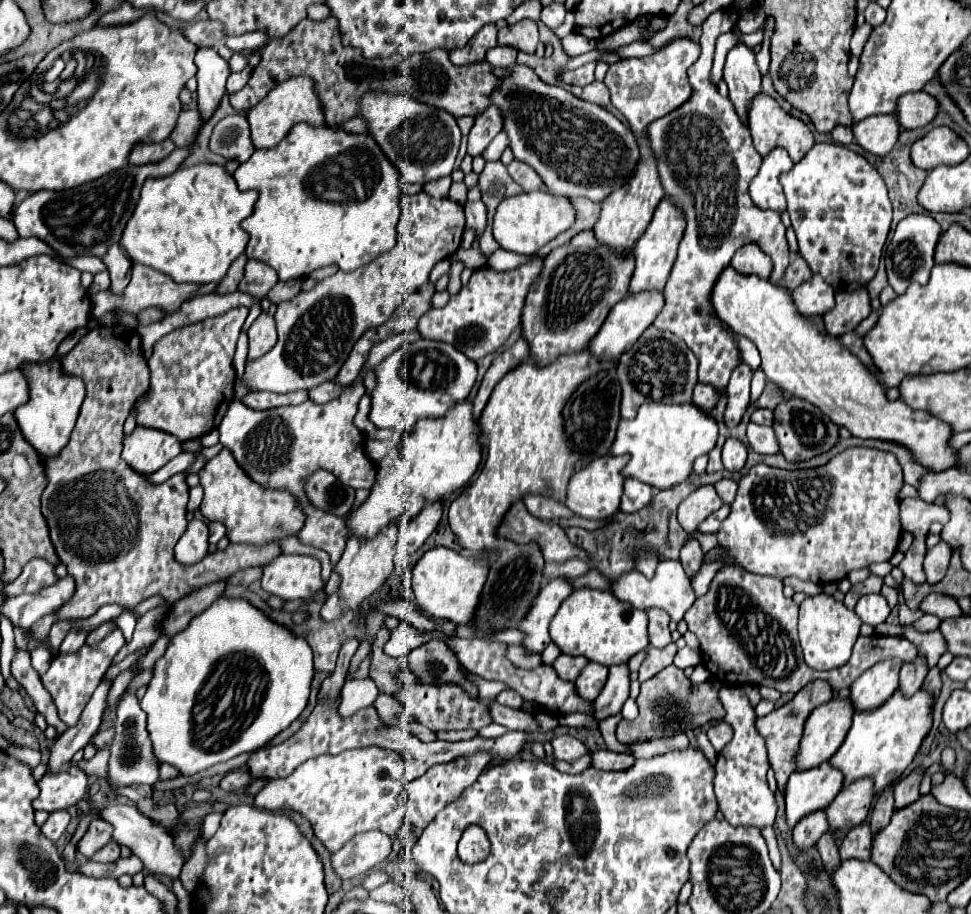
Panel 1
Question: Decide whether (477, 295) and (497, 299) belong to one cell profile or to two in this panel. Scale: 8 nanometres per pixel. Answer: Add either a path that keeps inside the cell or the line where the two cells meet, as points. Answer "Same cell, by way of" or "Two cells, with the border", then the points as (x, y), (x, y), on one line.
Same cell, by way of (487, 298)

